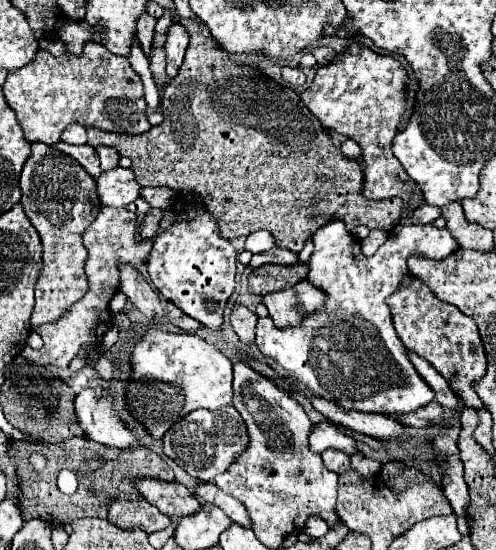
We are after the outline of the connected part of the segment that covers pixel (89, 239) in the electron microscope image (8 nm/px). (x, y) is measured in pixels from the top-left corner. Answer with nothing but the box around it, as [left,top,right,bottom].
[20,206,152,380]

